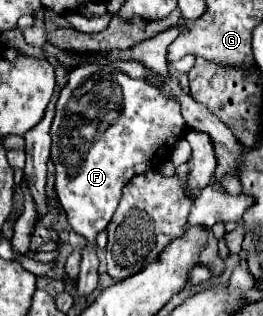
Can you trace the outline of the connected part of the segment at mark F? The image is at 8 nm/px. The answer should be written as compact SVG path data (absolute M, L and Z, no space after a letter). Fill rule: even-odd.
M82 65L68 73L68 81L60 91L56 103L56 115L50 127L52 147L50 159L56 167L56 193L62 209L66 211L70 227L82 235L88 243L82 249L82 267L78 275L78 293L90 295L98 283L98 255L96 255L96 235L106 231L106 225L116 211L122 195L122 187L140 173L156 169L164 163L176 141L184 135L184 119L180 117L180 105L164 97L148 81L132 79L110 65Z

